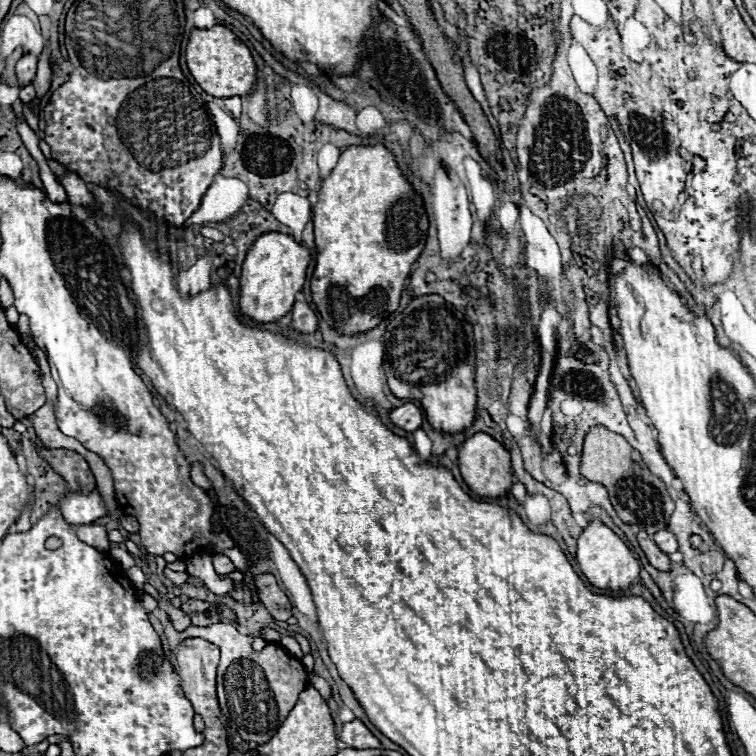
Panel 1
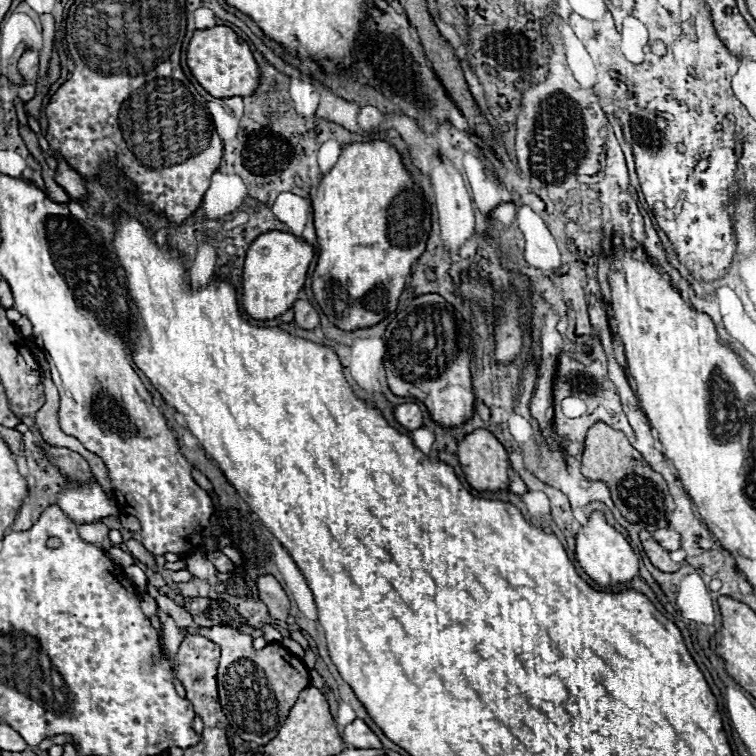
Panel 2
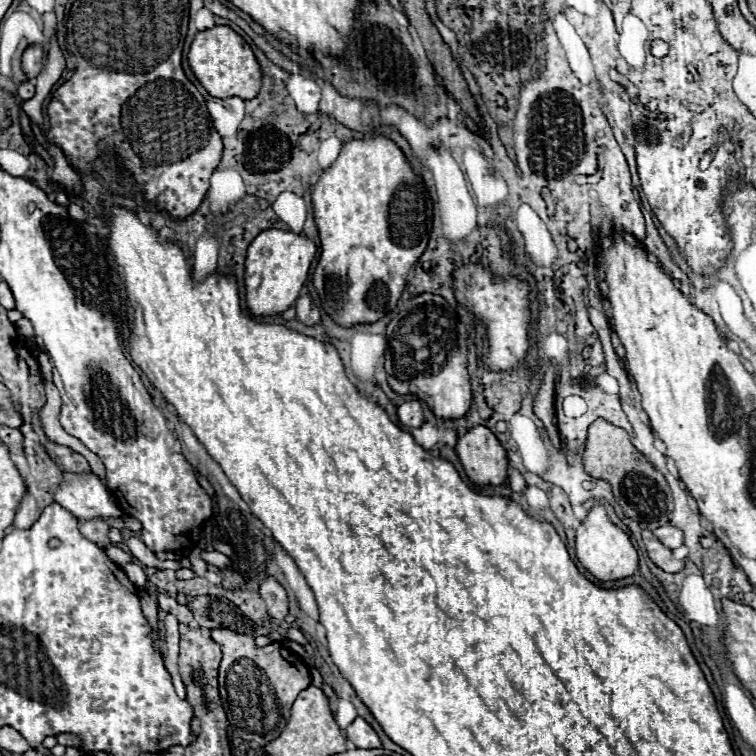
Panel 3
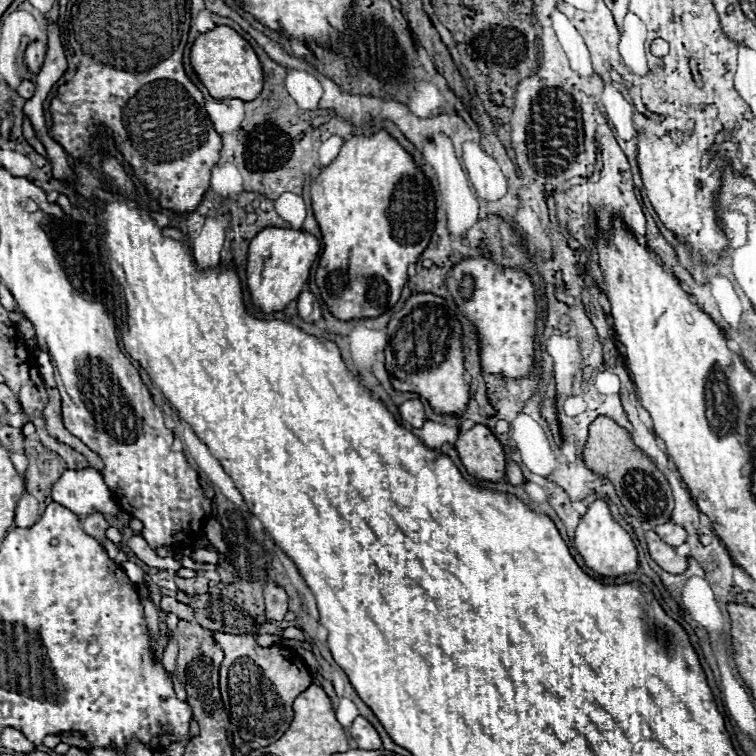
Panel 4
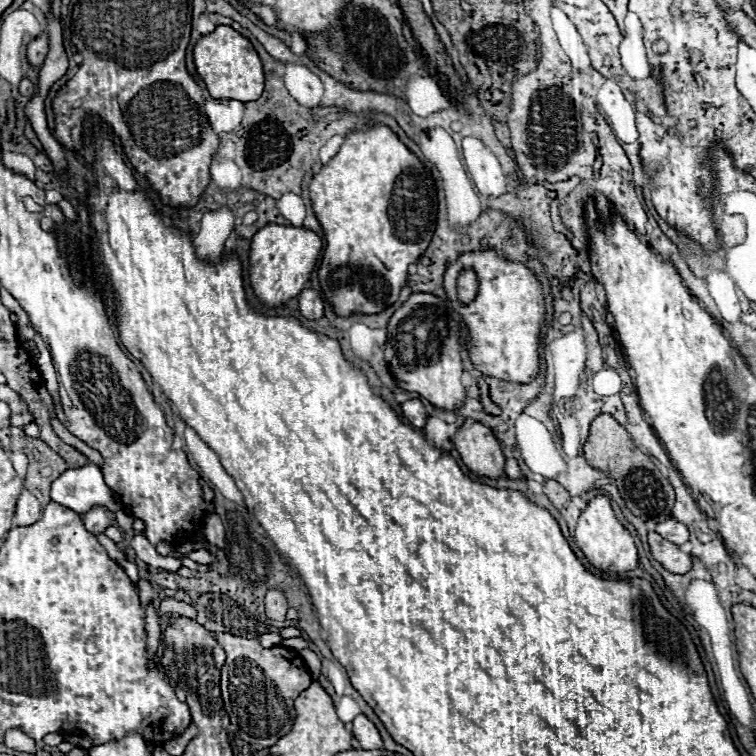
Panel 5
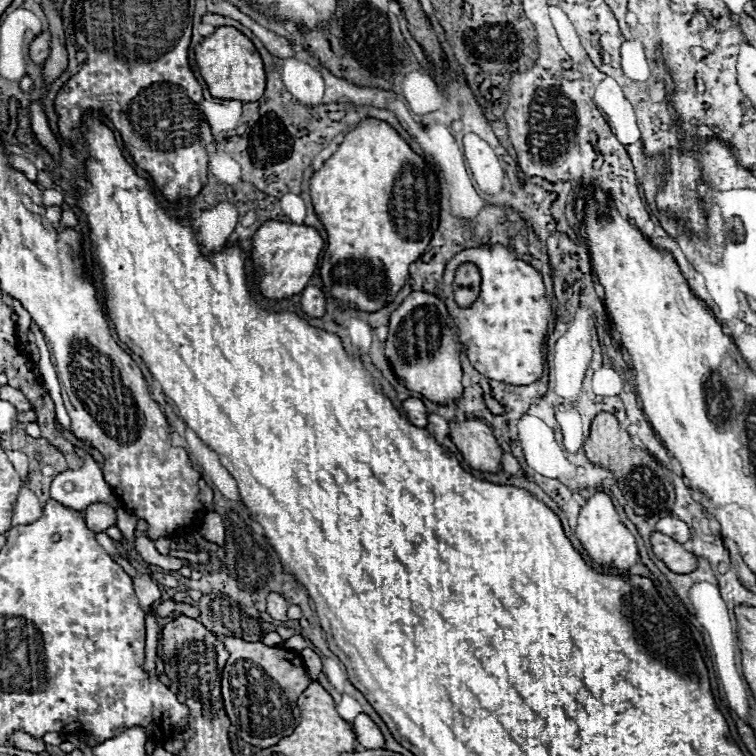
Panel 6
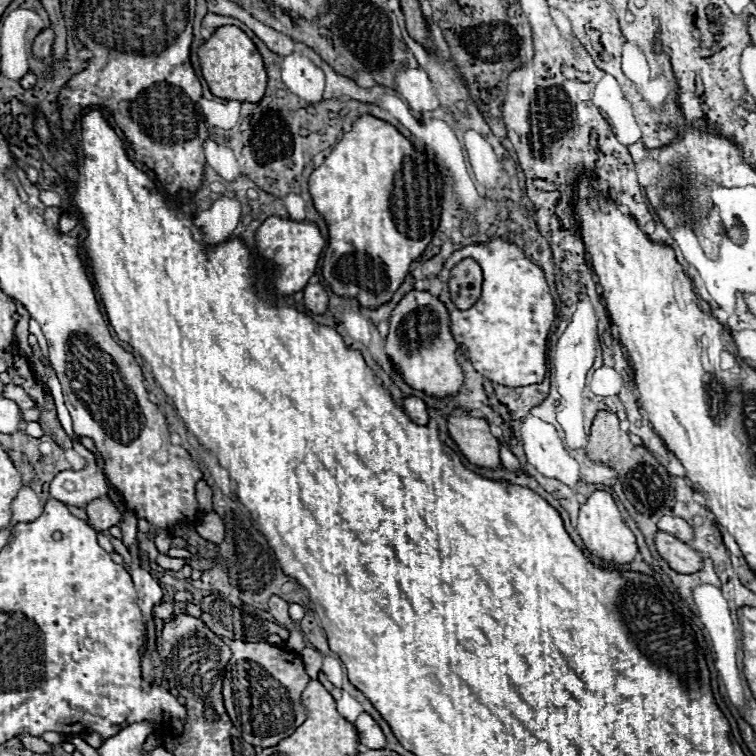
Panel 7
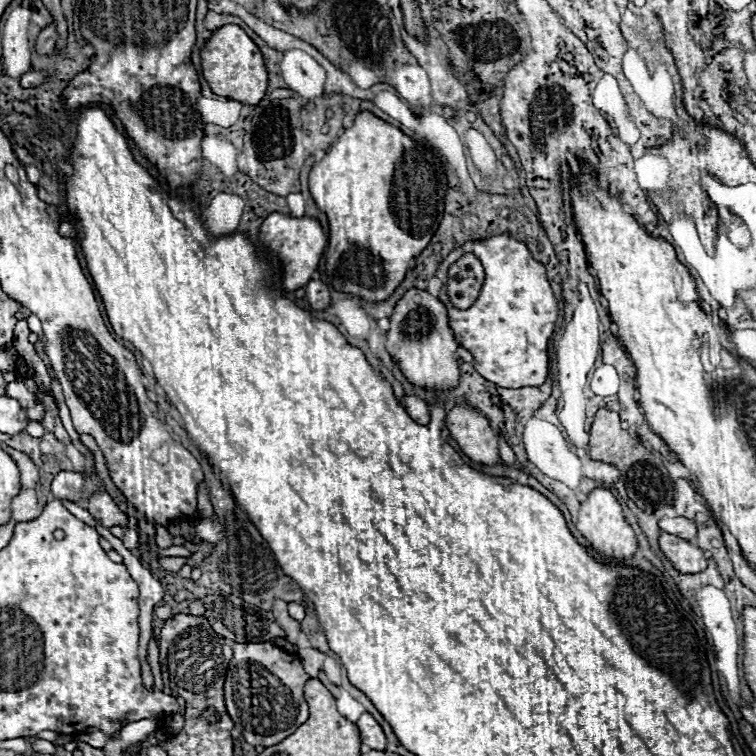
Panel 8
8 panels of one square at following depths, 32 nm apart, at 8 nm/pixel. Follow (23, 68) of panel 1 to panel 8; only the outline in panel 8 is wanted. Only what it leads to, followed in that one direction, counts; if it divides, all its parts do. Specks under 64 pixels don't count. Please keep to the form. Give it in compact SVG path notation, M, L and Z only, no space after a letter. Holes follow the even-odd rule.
M48 24L36 40L36 52L38 54L52 54L56 50L56 40L58 40L58 32L56 32L56 24Z

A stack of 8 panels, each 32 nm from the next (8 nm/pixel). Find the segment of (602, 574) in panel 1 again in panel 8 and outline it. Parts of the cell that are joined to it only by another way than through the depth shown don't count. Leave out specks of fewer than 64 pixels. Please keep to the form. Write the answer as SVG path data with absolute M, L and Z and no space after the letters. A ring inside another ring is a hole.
M594 488L586 500L580 504L580 514L578 514L578 522L576 528L582 532L582 536L588 540L590 548L594 552L598 552L604 558L612 558L616 562L622 562L630 556L636 554L638 550L638 542L636 542L636 534L632 532L630 524L624 518L622 506L618 502L618 498L614 496L614 492L610 488Z

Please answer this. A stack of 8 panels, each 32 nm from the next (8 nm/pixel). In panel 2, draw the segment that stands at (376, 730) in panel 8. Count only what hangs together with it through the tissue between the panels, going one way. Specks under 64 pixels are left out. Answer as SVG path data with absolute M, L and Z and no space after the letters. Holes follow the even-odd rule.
M356 718L352 724L348 724L342 732L342 738L346 744L352 744L354 748L382 748L378 736L364 724L364 720Z

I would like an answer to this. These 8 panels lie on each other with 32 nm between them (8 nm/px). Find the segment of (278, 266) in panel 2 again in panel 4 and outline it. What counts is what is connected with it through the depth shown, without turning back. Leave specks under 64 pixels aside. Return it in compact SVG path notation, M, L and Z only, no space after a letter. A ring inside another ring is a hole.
M268 226L260 230L250 242L248 268L246 268L248 290L250 290L256 312L284 310L288 302L296 300L304 284L308 282L310 268L318 252L320 252L320 242L310 232L292 230L292 228L276 228L276 226Z

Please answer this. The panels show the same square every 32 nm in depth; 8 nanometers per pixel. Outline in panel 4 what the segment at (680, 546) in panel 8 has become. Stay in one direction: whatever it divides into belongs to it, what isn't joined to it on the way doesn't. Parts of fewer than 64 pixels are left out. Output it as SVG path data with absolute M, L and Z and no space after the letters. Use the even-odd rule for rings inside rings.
M646 532L646 544L650 550L650 556L666 570L666 572L686 572L688 568L688 556L678 556L676 548L666 544L656 532Z

